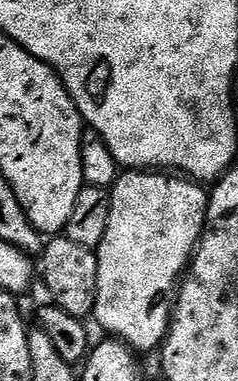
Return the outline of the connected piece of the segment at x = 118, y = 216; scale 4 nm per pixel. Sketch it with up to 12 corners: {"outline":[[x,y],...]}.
{"outline":[[186,176],[110,192],[93,318],[158,351],[207,224]]}

